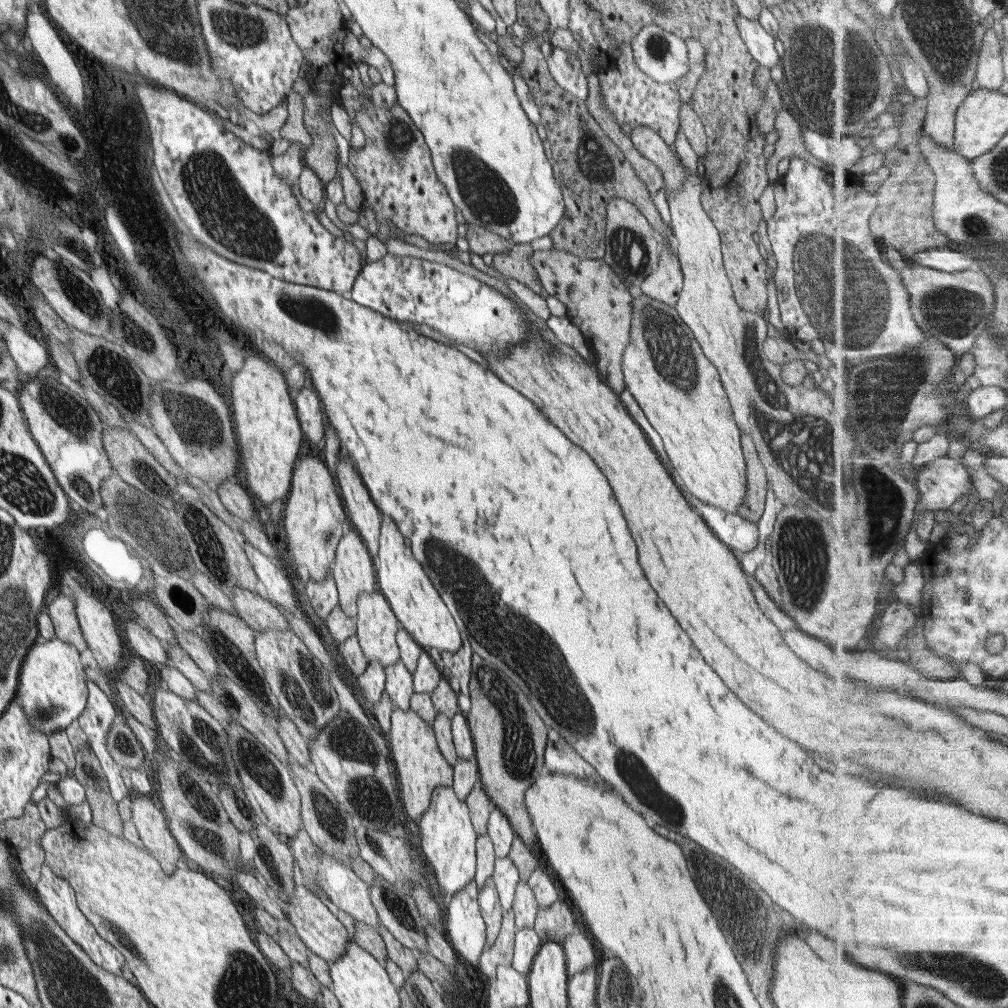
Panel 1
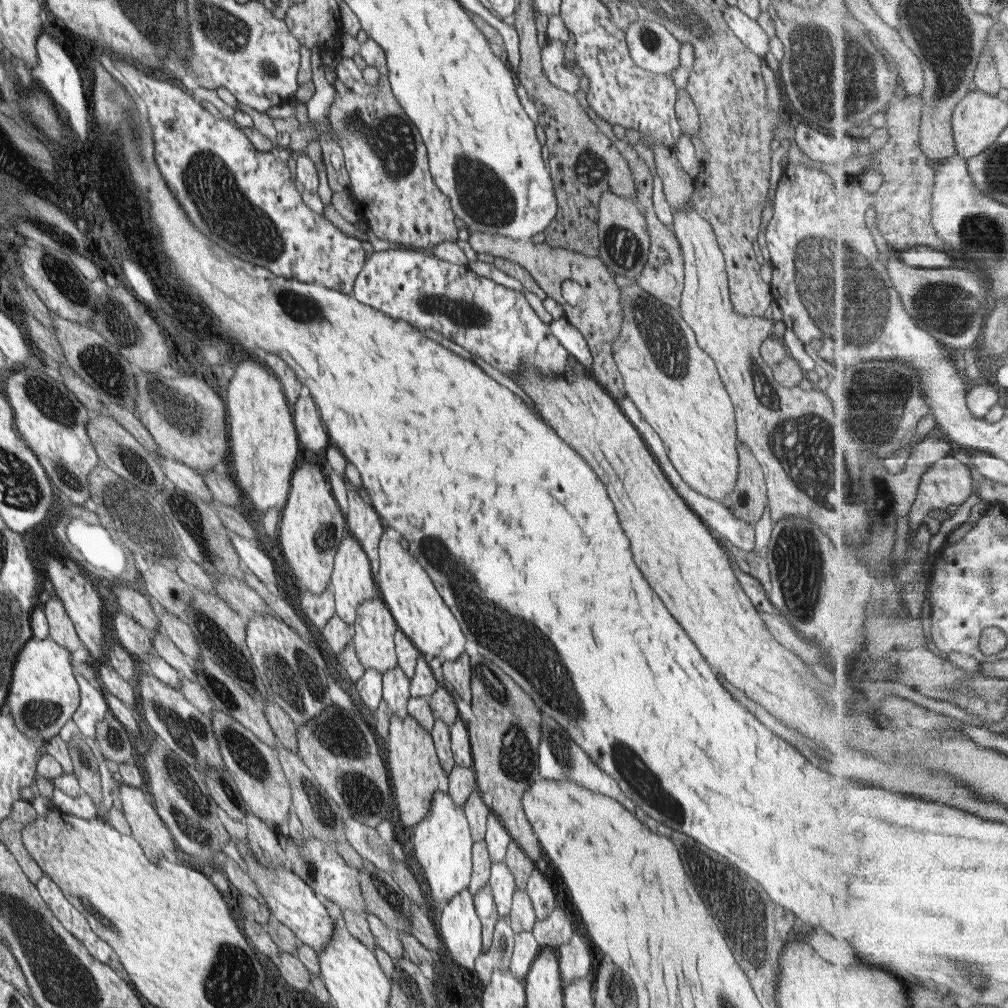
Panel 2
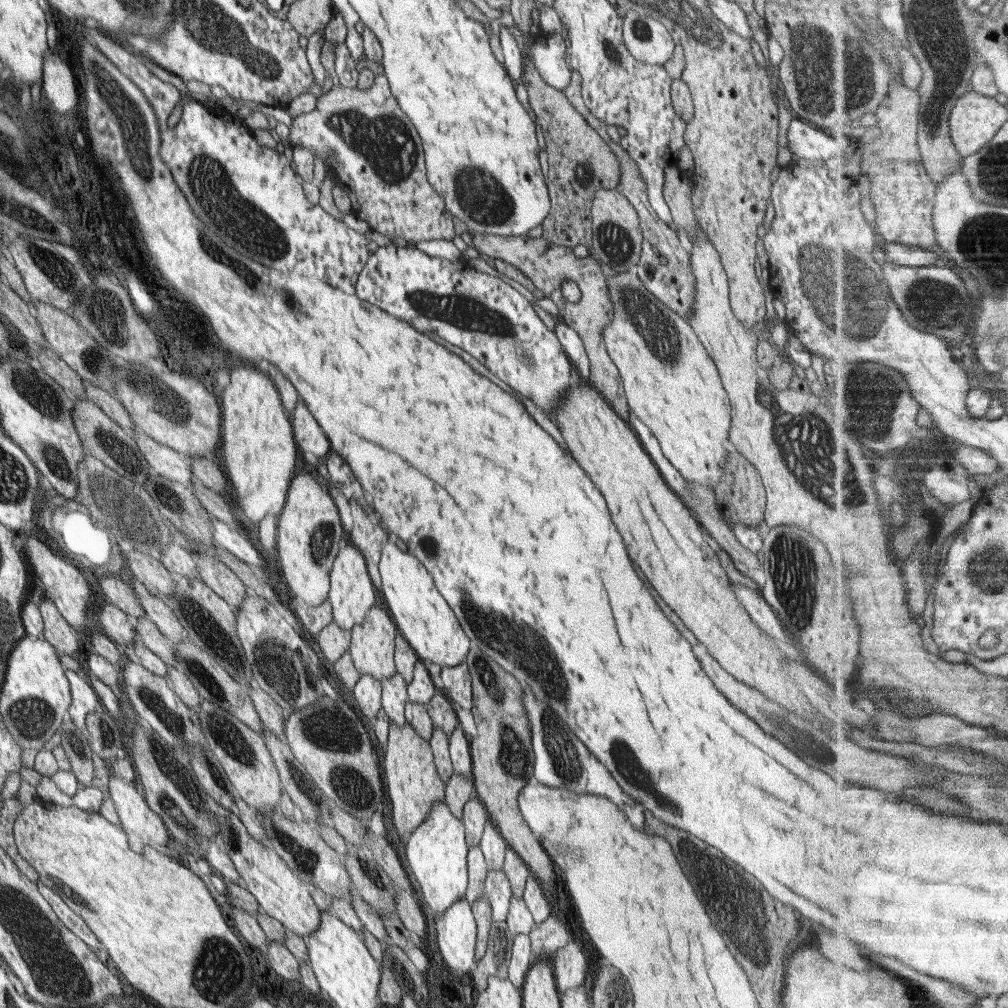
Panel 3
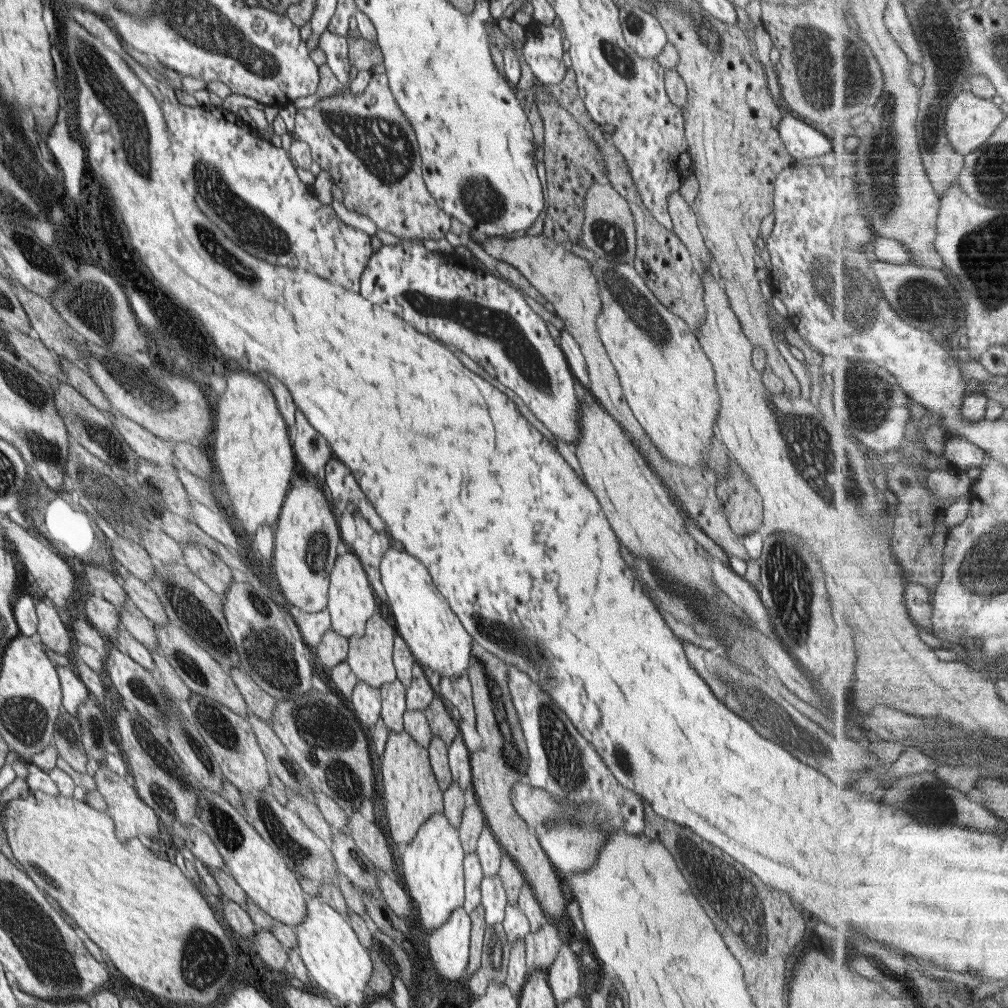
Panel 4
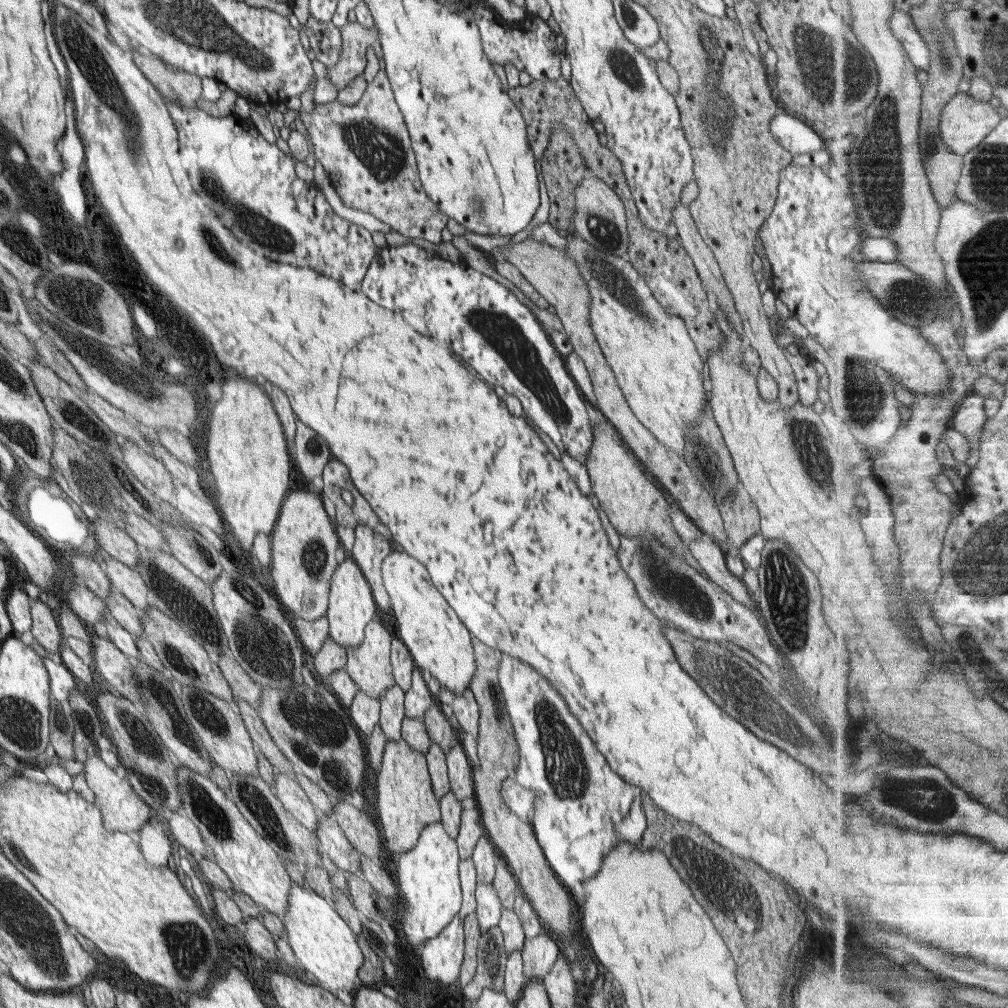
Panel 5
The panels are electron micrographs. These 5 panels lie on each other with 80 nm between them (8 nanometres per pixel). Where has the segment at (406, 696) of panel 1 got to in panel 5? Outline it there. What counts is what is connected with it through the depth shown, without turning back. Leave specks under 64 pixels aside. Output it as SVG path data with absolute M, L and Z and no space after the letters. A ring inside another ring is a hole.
M394 684L378 699L381 702L379 725L388 741L398 742L401 739L401 726L405 717L405 692Z

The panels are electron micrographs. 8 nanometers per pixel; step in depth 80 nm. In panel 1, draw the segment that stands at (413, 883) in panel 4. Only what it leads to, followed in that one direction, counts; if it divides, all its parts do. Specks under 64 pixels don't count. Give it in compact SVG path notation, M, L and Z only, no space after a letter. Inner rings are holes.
M452 787L434 789L429 807L420 818L420 852L430 864L446 897L462 890L475 878L478 835L469 815L468 805L461 801Z

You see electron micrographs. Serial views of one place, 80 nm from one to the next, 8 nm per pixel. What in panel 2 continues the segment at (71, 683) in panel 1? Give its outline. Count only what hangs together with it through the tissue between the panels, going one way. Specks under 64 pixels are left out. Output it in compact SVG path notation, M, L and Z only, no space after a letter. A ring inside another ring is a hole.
M31 639L22 646L11 675L9 693L4 710L10 711L17 729L31 739L46 742L58 732L68 720L73 718L80 706L80 685L72 667L72 657L68 650L58 646L51 639Z

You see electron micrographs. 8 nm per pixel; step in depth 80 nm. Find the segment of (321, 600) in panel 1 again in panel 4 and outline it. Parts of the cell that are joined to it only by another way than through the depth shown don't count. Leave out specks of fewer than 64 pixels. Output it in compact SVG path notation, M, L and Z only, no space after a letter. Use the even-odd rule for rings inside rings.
M290 604L285 610L291 614L291 623L299 629L303 642L315 650L322 636L331 629L331 614L328 607L318 612L306 612Z

